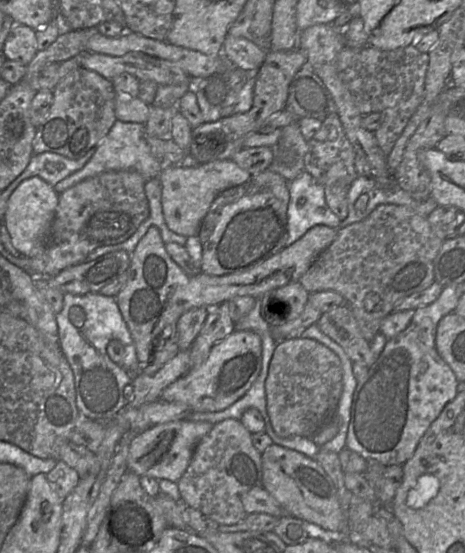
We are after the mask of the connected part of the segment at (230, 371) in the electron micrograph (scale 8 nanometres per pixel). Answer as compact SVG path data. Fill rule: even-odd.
M235 330L223 341L216 343L207 360L197 368L189 369L166 387L159 400L165 402L181 402L190 407L192 412L216 412L223 410L239 400L252 386L260 374L262 367L262 339L249 330Z

